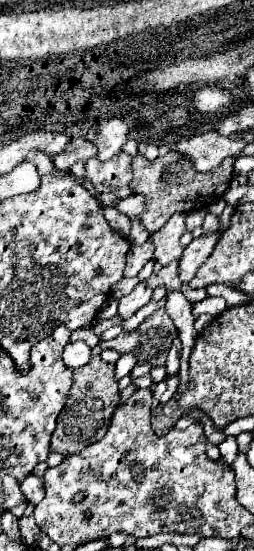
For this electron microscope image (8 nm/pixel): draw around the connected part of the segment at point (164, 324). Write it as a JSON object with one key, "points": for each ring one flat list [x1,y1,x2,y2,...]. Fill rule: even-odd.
{"points":[[164,309,146,317,138,329,124,331,110,341,100,341,102,349,116,349,120,355,134,355,136,361,142,365,164,365,170,343,174,339,174,323]]}

